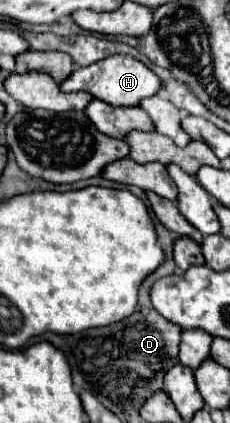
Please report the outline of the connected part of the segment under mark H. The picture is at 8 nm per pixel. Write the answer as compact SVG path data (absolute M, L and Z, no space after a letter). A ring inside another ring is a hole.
M112 55L110 59L102 59L102 63L94 63L90 67L82 67L80 71L74 71L70 79L60 83L60 87L62 91L90 91L96 99L102 99L112 107L138 107L142 99L152 97L162 89L162 81L136 57Z

